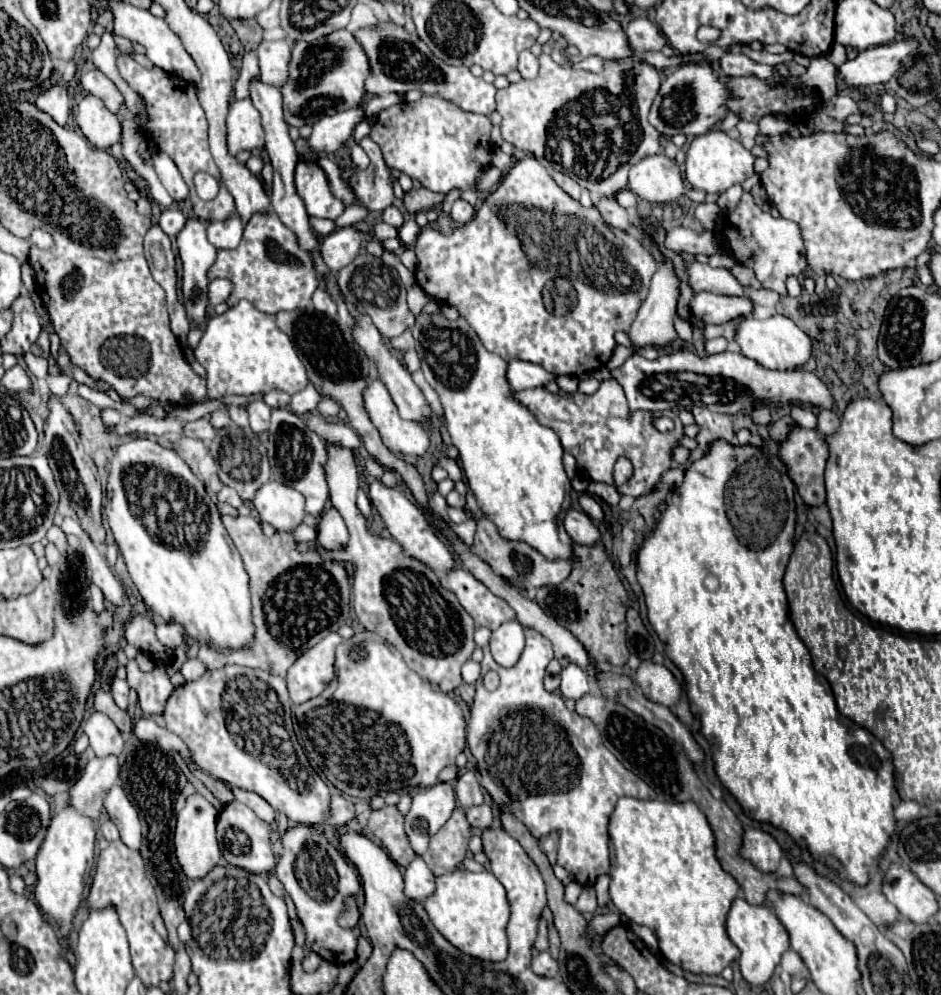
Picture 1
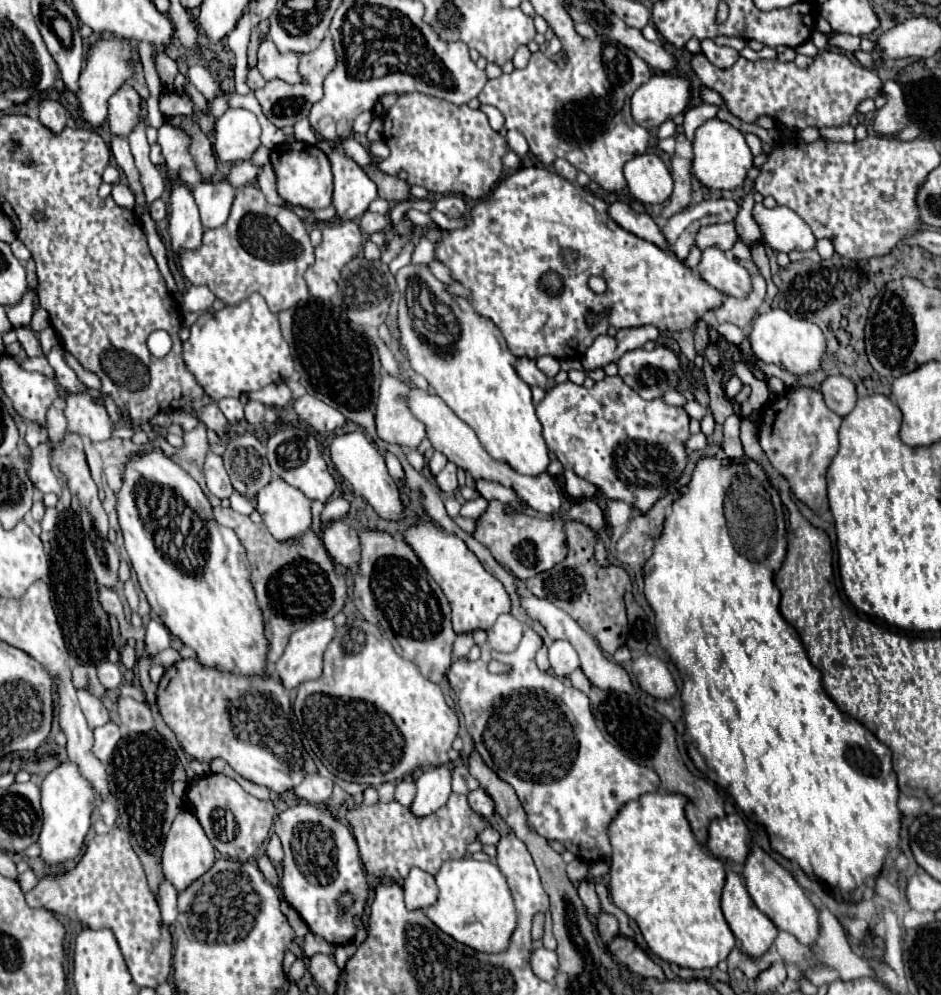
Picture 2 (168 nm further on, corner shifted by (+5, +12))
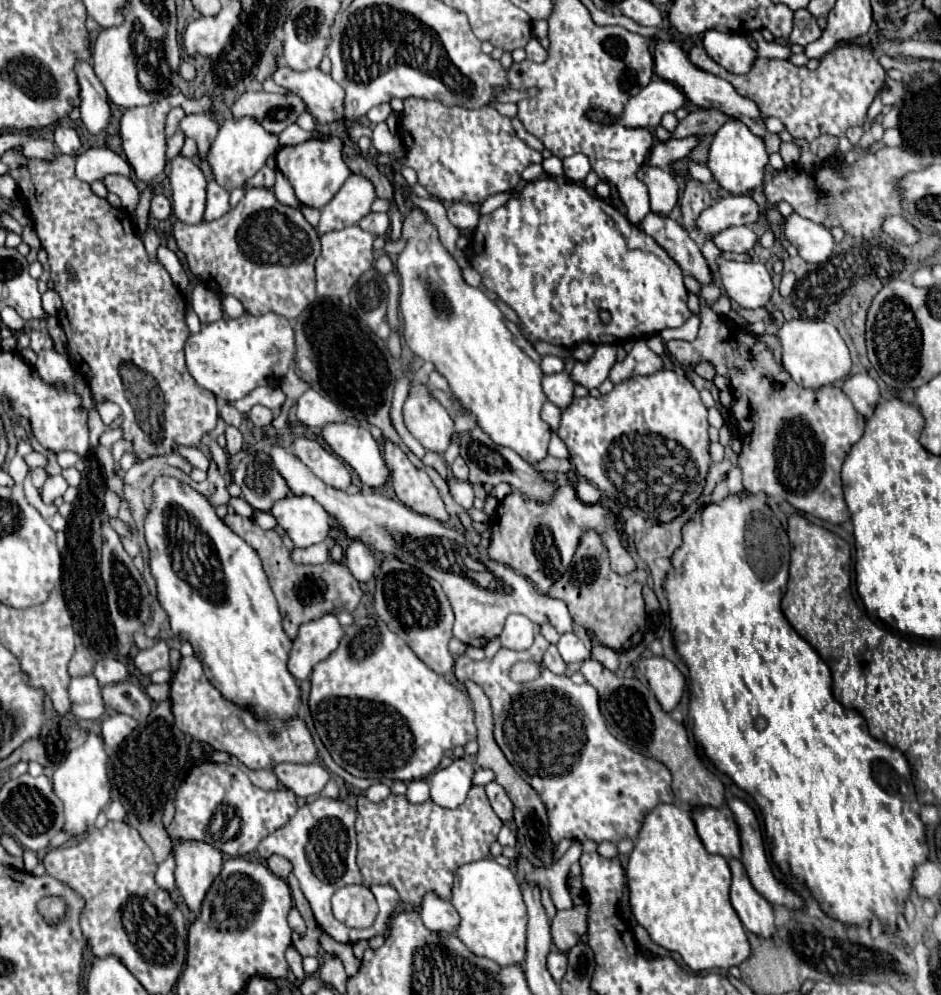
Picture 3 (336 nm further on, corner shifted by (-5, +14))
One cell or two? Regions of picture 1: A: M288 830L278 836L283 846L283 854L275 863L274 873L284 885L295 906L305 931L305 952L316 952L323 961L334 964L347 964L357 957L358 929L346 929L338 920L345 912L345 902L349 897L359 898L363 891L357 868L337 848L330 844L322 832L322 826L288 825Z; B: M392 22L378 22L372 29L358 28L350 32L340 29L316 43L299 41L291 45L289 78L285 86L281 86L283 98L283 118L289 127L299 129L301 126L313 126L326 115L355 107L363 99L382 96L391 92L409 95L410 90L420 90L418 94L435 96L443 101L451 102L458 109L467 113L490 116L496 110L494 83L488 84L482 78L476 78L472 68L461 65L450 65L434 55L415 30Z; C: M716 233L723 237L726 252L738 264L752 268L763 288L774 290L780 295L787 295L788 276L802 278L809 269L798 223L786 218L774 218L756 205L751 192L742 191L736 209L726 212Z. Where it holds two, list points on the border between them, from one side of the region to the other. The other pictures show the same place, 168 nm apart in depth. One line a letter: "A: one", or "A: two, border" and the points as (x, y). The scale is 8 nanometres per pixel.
A: one
B: two, border (351, 32), (369, 66), (362, 83), (362, 89), (368, 96)
C: one

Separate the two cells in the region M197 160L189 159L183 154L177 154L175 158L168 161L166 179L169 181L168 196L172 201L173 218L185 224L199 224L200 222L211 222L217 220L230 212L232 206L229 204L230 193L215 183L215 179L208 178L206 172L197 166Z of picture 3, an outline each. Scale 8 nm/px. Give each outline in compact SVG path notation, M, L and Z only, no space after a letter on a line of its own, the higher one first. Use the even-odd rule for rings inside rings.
M177 154L175 158L168 161L166 179L169 181L168 196L172 201L173 218L185 224L199 224L204 222L204 211L206 205L206 186L208 174L203 174L203 170L197 166L197 160L189 159L183 154Z
M208 178L206 186L206 205L204 211L204 221L211 222L217 220L230 212L232 206L229 204L230 193L226 188L222 188L215 183L215 179Z

